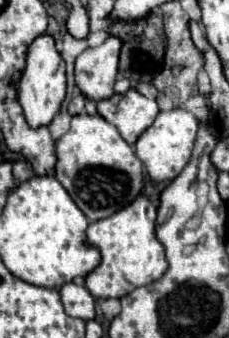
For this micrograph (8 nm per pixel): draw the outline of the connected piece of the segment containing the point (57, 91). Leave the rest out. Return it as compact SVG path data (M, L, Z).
M39 36L27 50L27 66L19 80L19 94L17 100L23 108L25 120L31 128L49 126L53 118L59 114L61 104L65 100L67 92L67 78L65 78L65 66L61 54L55 50L55 40L51 36Z

